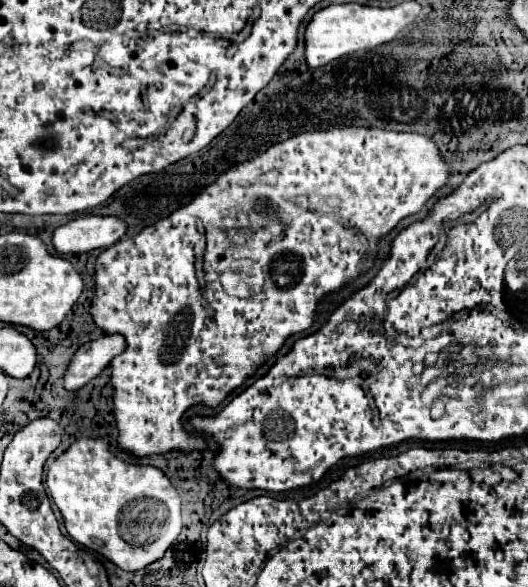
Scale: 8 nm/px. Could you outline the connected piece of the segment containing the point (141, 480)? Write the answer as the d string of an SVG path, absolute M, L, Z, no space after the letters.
M83 437L75 441L49 467L45 483L53 503L63 515L69 537L83 547L97 551L123 571L139 571L149 563L161 559L181 533L181 499L163 471L151 465L131 465L113 455L109 447L103 445L99 439Z

